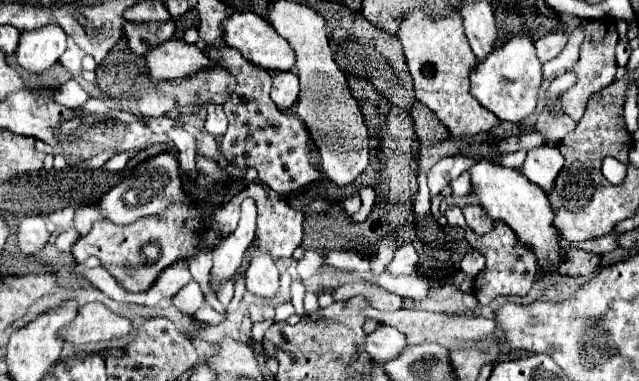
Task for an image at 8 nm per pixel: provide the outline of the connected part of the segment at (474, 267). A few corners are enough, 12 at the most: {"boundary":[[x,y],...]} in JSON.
{"boundary":[[471,251],[461,261],[461,271],[475,277],[483,271],[485,257]]}

